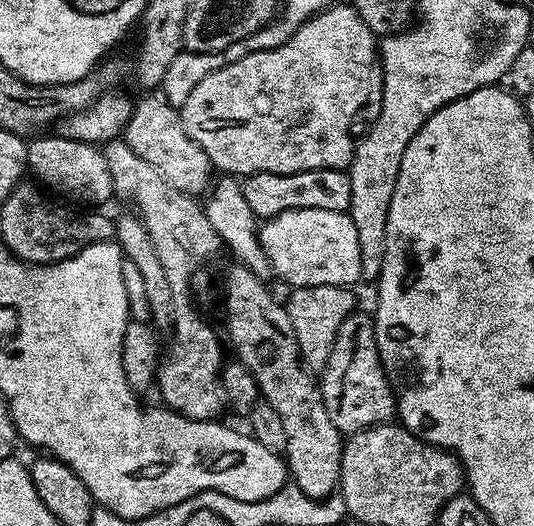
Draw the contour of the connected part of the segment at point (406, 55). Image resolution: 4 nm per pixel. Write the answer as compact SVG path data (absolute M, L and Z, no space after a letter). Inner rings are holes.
M432 22L432 30L428 30L428 26L424 26L424 30L412 28L416 34L401 32L379 43L384 107L368 135L355 143L348 170L352 199L347 213L354 220L354 228L358 228L358 248L362 256L360 277L365 283L375 283L382 272L382 256L386 256L386 216L402 156L412 137L438 108L484 86L497 85L505 77L504 66L510 66L508 58L504 58L504 54L508 54L504 42L496 42L496 46L484 54L484 50L472 50L472 38L440 38L440 34L436 34L436 22ZM492 54L500 54L500 58L492 58Z

